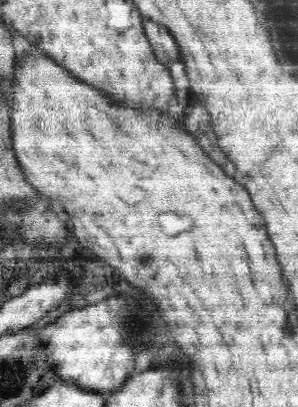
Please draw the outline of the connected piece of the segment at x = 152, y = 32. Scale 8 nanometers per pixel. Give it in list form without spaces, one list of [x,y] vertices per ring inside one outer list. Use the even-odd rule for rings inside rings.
[[[146,19],[143,23],[143,30],[155,57],[163,66],[170,67],[173,63],[181,61],[179,47],[167,27]]]

